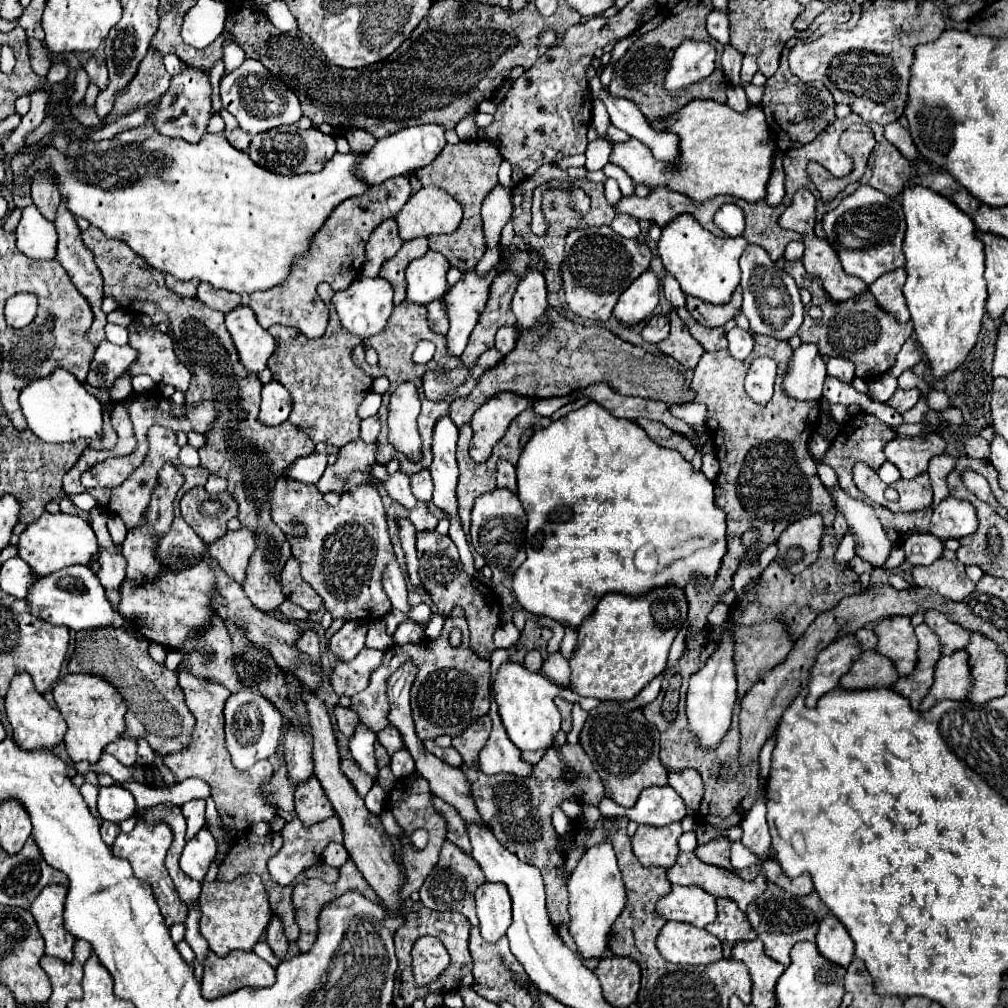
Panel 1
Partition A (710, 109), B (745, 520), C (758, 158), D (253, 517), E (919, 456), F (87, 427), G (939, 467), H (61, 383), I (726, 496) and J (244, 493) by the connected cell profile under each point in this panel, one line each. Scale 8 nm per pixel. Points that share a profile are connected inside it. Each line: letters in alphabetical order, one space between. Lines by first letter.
A C
B I
D J
E
F H
G

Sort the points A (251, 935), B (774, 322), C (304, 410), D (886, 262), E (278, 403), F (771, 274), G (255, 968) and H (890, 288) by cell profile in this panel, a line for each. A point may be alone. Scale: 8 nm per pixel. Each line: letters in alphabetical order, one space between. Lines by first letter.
A
B F
C
D
E
G
H

